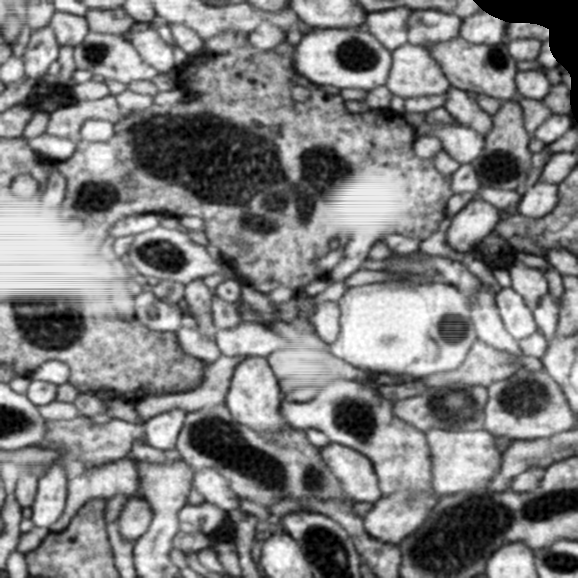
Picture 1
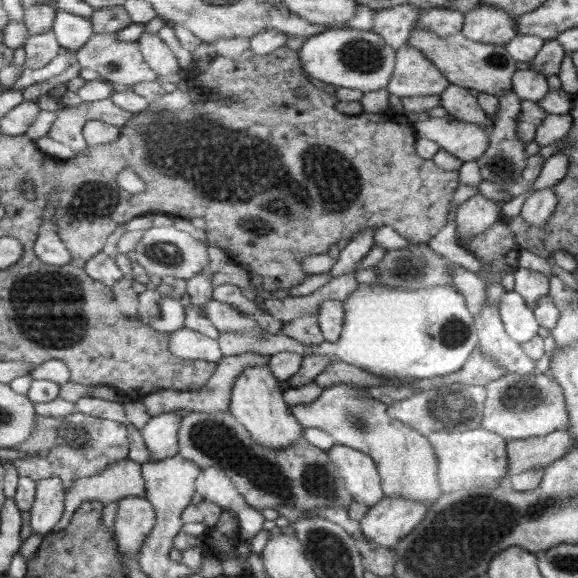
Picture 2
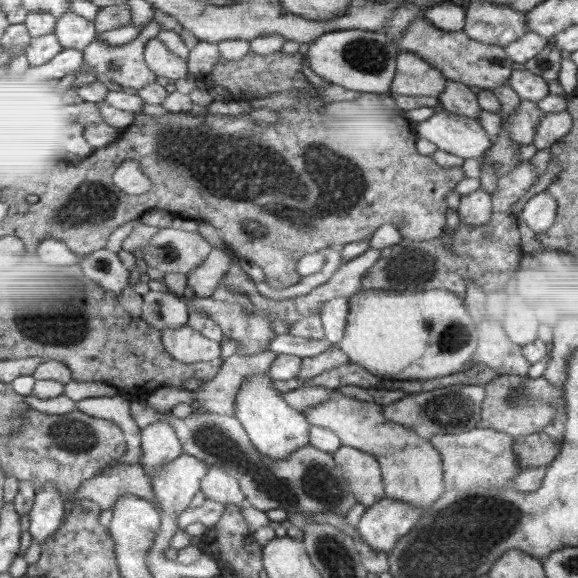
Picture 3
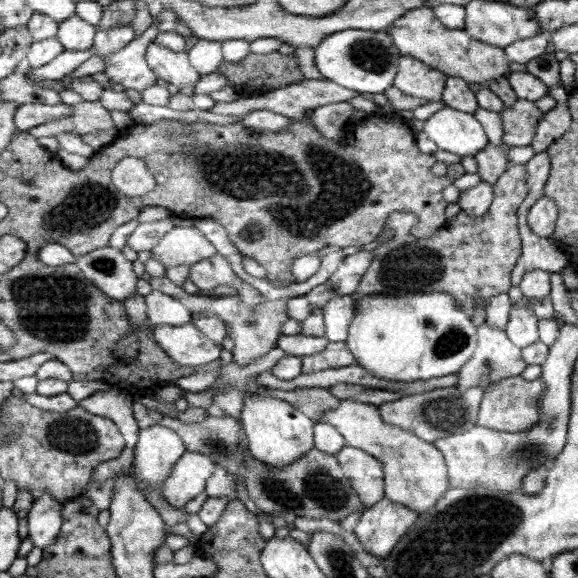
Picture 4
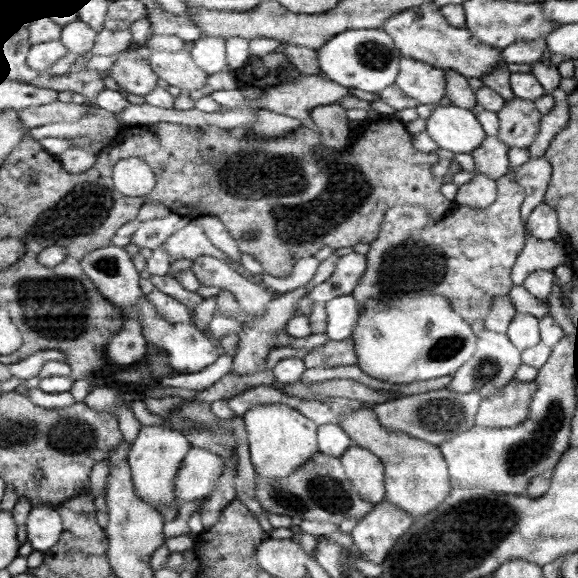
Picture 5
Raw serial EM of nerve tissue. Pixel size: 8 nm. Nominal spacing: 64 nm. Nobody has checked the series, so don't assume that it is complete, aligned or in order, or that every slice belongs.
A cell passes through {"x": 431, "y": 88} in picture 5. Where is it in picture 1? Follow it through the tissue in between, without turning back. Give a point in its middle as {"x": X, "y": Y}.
{"x": 415, "y": 74}

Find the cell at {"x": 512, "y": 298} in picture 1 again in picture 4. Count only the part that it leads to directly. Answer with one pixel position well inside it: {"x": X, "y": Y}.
{"x": 523, "y": 330}

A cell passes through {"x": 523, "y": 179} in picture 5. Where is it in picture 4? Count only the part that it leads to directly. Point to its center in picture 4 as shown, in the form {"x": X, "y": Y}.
{"x": 538, "y": 253}

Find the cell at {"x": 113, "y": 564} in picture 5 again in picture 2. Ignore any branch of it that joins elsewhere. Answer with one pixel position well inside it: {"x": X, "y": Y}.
{"x": 136, "y": 517}

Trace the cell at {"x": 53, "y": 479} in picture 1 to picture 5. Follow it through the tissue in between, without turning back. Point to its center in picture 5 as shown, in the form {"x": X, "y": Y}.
{"x": 47, "y": 525}

